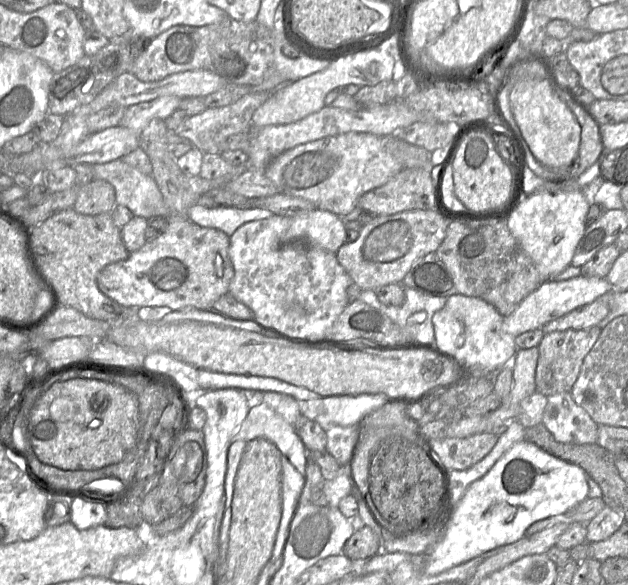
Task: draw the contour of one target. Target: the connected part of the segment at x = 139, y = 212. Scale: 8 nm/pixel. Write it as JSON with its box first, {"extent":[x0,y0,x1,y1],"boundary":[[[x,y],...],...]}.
{"extent":[93,159,169,219],"boundary":[[[121,159],[104,164],[94,164],[93,168],[94,178],[110,182],[115,188],[117,204],[128,207],[135,217],[150,219],[156,216],[169,215],[164,198],[159,192],[159,187],[153,176],[153,168],[150,175],[143,174]]]}

